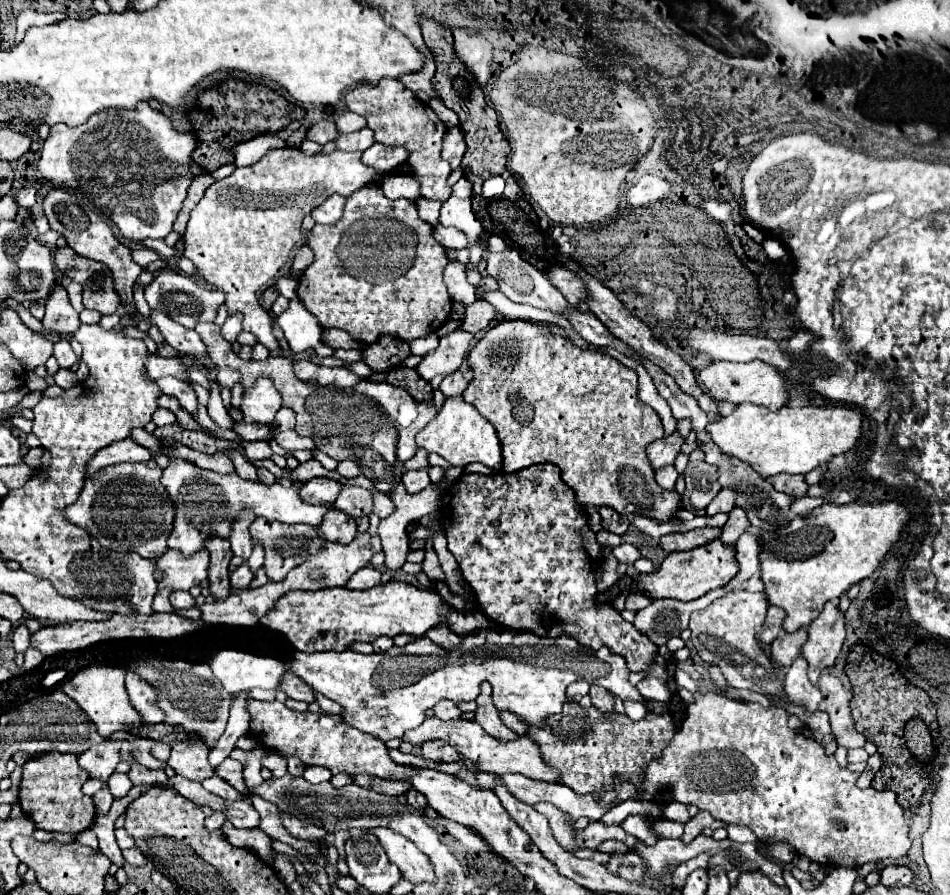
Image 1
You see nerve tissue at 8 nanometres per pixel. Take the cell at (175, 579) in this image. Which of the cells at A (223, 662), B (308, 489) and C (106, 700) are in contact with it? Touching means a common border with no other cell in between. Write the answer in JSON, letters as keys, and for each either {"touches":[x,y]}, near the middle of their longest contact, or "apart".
{"A":"apart","B":"apart","C":"apart"}

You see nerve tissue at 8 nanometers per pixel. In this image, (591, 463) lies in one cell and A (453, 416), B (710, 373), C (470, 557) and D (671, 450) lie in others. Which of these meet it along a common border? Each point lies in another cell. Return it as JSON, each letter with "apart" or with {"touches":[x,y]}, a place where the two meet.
{"A":{"touches":[490,423]},"B":"apart","C":{"touches":[561,477]},"D":{"touches":[648,456]}}

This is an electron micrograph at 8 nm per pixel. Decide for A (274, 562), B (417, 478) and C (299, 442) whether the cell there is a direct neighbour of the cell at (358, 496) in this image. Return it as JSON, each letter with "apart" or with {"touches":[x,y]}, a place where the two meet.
{"A":"apart","B":"apart","C":"apart"}

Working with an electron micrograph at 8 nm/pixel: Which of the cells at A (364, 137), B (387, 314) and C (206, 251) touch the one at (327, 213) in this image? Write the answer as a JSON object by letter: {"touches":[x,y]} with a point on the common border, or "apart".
{"A":"apart","B":{"touches":[340,216]},"C":{"touches":[326,199]}}

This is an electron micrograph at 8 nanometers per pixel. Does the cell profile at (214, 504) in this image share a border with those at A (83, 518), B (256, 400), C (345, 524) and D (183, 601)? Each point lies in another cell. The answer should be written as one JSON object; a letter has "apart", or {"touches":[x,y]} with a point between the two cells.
{"A":{"touches":[173,506]},"B":"apart","C":{"touches":[324,516]},"D":"apart"}

